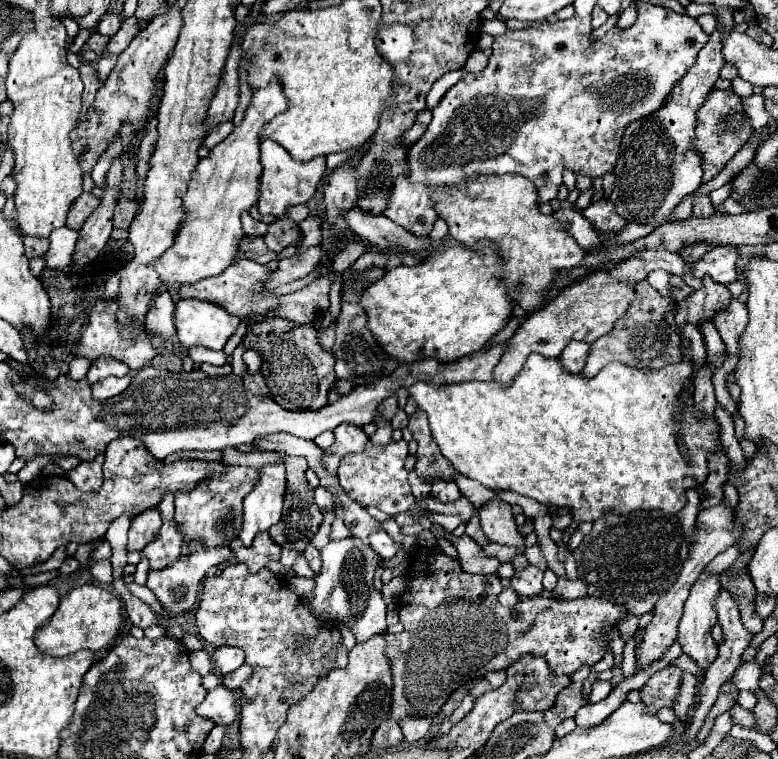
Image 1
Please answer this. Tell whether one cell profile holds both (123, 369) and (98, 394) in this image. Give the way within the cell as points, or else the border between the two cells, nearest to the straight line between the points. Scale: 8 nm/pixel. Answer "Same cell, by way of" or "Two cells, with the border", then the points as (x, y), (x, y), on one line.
Two cells, with the border (90, 385), (95, 384), (95, 382), (98, 382), (99, 380), (103, 380), (103, 378), (108, 378), (109, 376), (123, 377), (129, 375)

